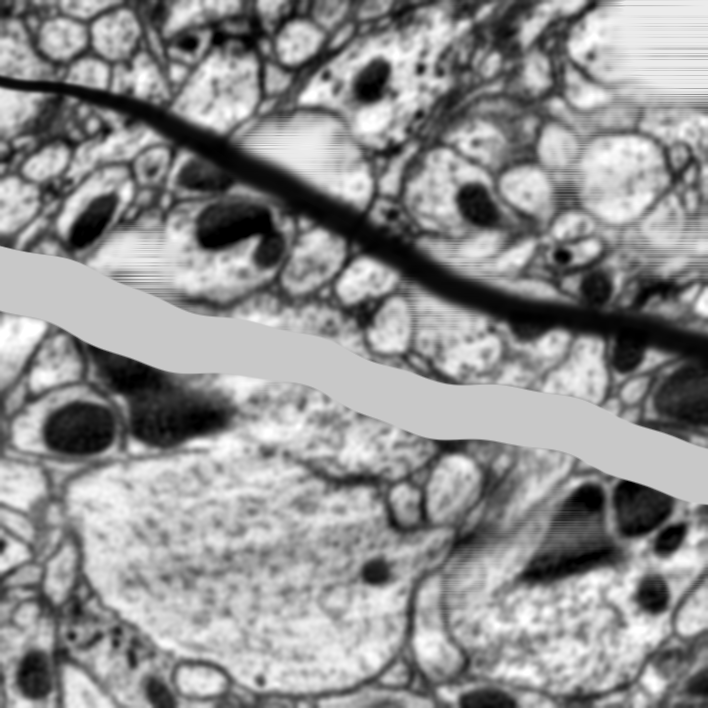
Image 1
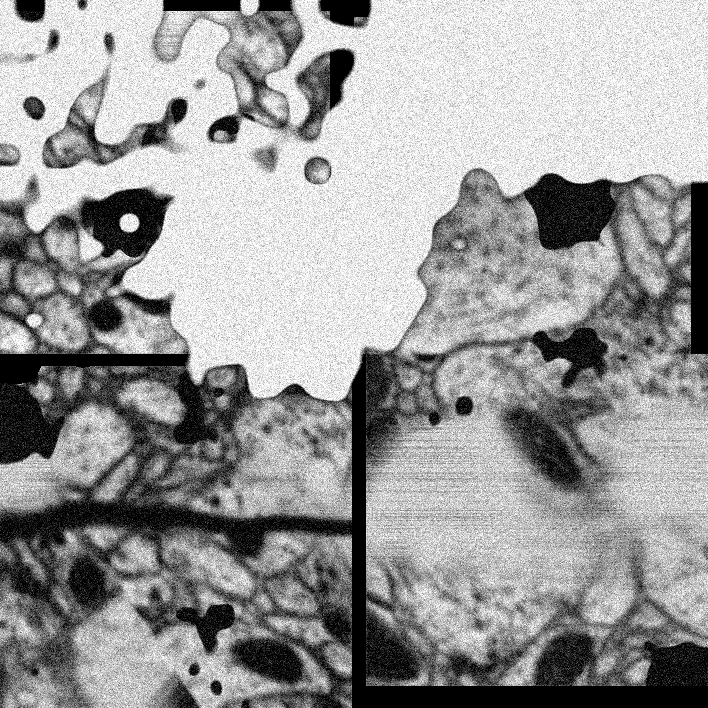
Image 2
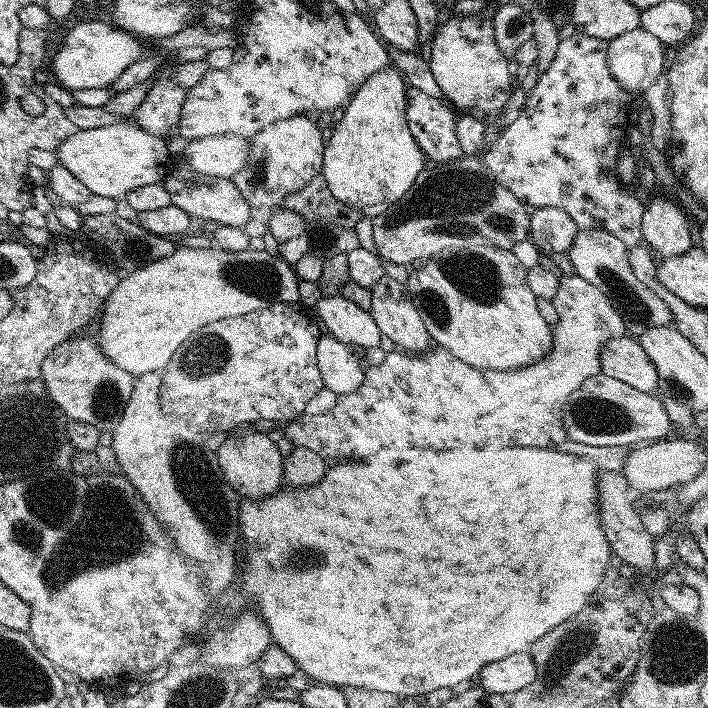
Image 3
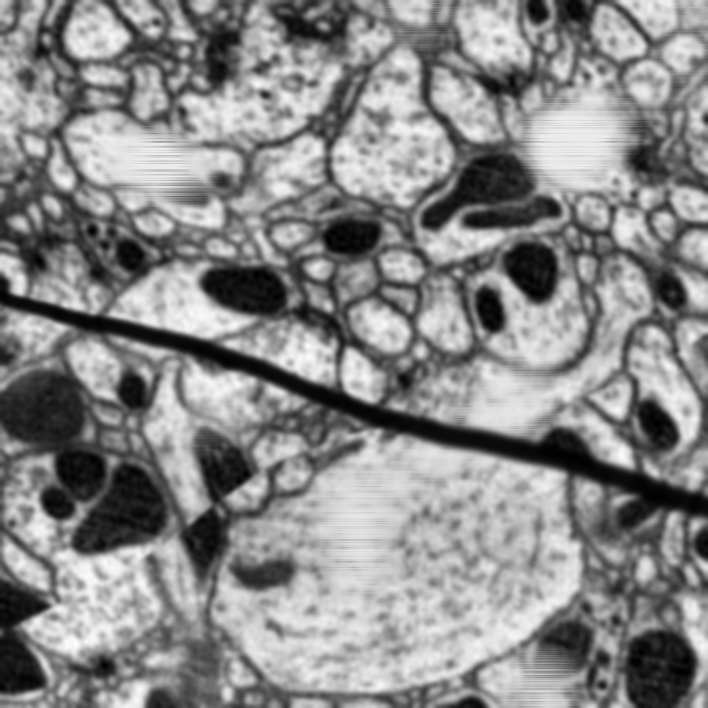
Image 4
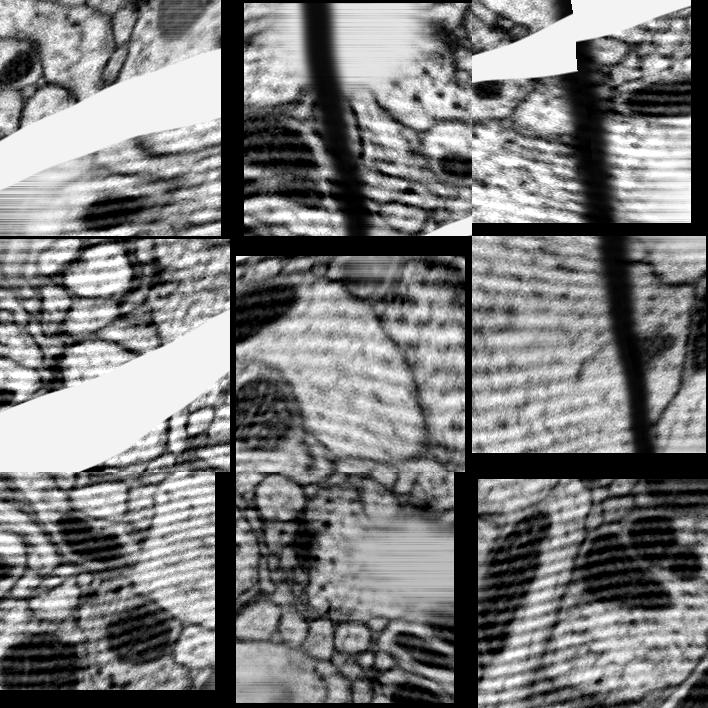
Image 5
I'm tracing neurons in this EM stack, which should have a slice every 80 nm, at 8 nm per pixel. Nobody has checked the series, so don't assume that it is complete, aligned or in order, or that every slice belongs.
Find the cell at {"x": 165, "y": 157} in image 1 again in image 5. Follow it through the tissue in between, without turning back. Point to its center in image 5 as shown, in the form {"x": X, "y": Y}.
{"x": 352, "y": 637}

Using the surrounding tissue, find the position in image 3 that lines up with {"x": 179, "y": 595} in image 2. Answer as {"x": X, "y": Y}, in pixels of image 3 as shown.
{"x": 196, "y": 226}

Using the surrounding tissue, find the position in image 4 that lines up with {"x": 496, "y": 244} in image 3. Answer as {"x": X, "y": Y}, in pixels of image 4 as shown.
{"x": 551, "y": 231}

